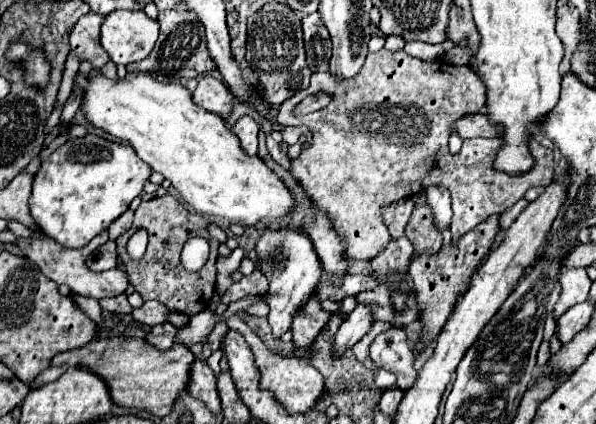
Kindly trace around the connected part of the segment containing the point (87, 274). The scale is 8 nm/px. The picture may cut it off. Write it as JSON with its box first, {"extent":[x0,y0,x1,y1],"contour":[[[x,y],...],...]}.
{"extent":[19,226,129,298],"contour":[[[37,226],[33,228],[35,230],[35,238],[19,238],[19,246],[23,250],[23,254],[35,262],[39,266],[39,270],[53,282],[57,284],[67,284],[71,288],[71,294],[73,296],[87,296],[87,298],[111,298],[111,296],[119,296],[127,290],[129,286],[129,280],[127,280],[127,274],[121,272],[121,270],[107,270],[107,272],[93,272],[89,270],[85,264],[87,256],[95,252],[98,247],[105,244],[108,239],[108,231],[105,230],[96,236],[89,242],[89,244],[81,249],[61,248],[59,244],[55,244],[51,238],[43,236],[41,230],[37,230]]]}

